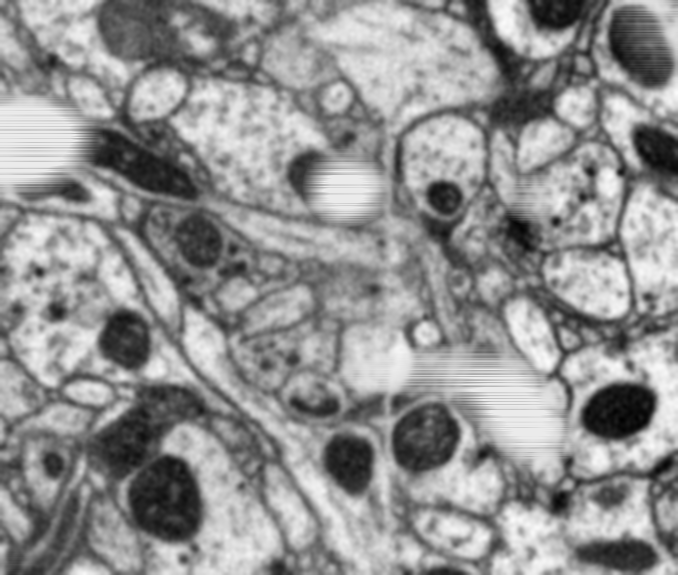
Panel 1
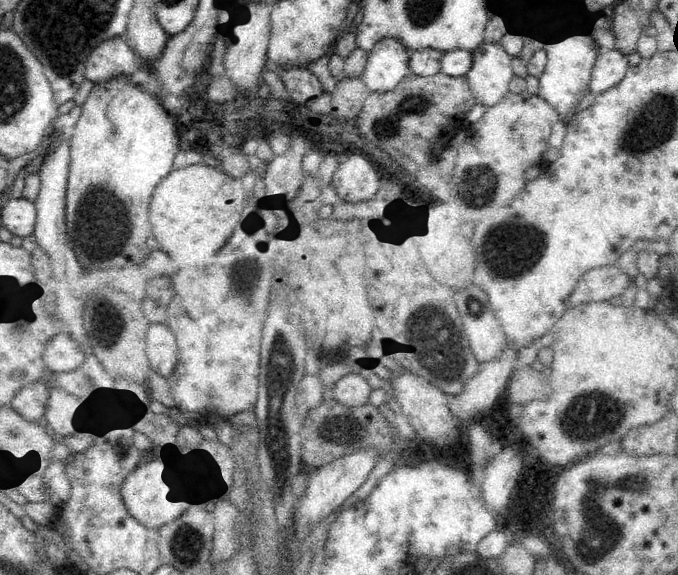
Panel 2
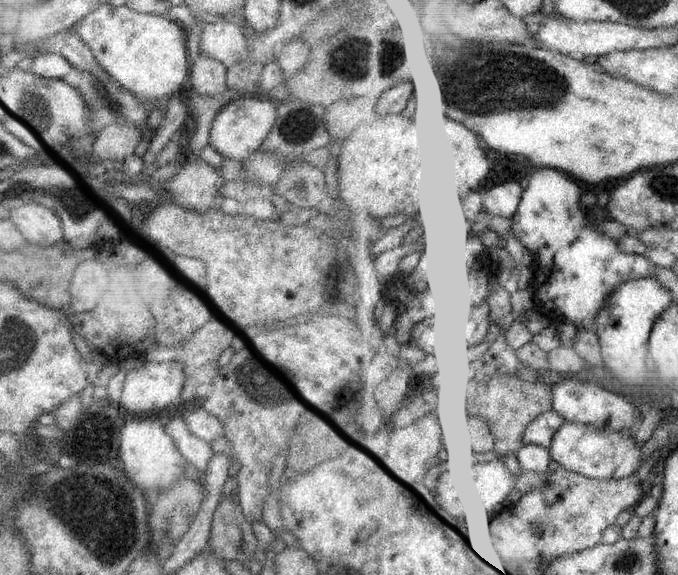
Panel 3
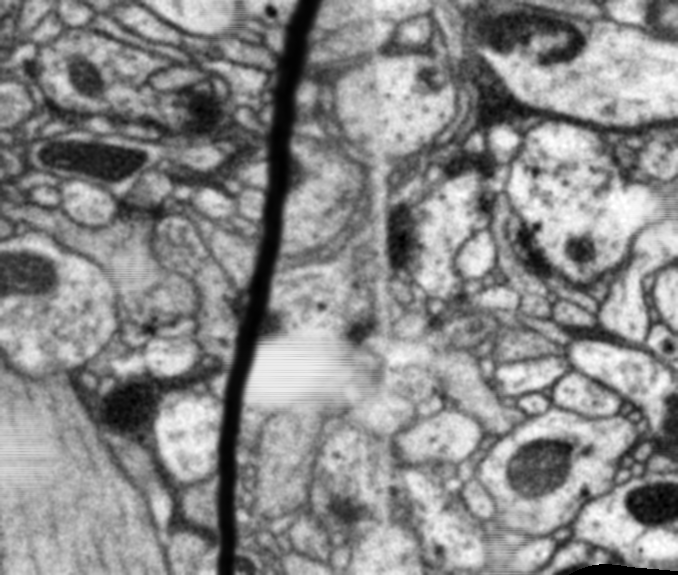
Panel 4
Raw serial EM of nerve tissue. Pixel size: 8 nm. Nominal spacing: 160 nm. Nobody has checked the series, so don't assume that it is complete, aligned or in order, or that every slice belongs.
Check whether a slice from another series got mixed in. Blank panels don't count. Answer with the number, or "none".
none

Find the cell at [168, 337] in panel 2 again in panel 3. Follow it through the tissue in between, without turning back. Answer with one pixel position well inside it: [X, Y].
[241, 126]

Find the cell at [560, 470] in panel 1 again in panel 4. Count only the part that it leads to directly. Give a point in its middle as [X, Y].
[452, 436]

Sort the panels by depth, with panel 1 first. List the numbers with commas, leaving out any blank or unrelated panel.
1, 2, 3, 4

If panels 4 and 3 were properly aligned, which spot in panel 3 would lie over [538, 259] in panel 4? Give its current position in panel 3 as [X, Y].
[539, 316]

